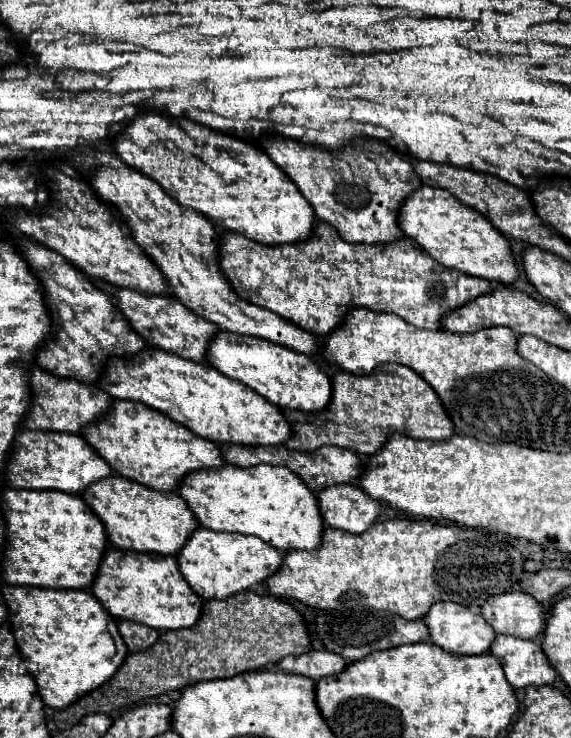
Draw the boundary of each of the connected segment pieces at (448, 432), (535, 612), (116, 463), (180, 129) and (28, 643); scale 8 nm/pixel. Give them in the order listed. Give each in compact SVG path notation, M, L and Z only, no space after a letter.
M382 364L370 374L358 376L352 372L334 372L332 376L332 402L320 414L306 414L296 410L282 410L294 436L286 442L290 450L314 452L322 446L340 446L354 450L362 456L380 452L394 432L406 434L416 440L448 440L454 436L454 424L424 378L408 366Z
M506 592L486 600L482 616L498 634L536 640L546 628L546 608L526 592Z
M116 400L114 404L116 406L112 406L110 416L84 428L82 436L120 476L136 480L158 492L174 492L190 472L220 468L226 464L220 446L210 440L200 440L200 436L192 436L188 428L168 420L162 412L132 400Z
M144 112L116 136L114 148L128 166L156 180L164 188L164 192L168 192L168 196L172 196L178 204L184 204L184 208L194 208L196 212L208 216L208 220L212 220L212 224L220 226L222 230L240 232L242 236L248 236L250 240L256 240L260 244L276 246L296 244L296 240L304 240L304 236L312 232L312 224L316 224L316 216L308 200L300 196L296 184L292 184L292 180L284 176L284 170L280 170L280 166L276 166L256 144L248 144L190 120L172 120L162 112Z
M4 584L2 598L10 608L12 632L24 664L36 678L38 692L48 708L62 710L72 706L104 680L112 680L112 672L128 656L124 640L116 632L116 618L88 590L44 590Z

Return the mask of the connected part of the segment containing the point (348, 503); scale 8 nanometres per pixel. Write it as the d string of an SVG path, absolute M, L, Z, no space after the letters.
M356 484L330 486L330 488L326 488L324 492L318 492L316 498L318 498L320 512L322 512L324 520L326 520L326 524L332 526L332 528L340 528L340 530L352 532L352 534L366 532L366 530L376 522L376 518L380 516L380 502L378 502L378 500L372 500L372 498L370 498L360 486L356 486Z

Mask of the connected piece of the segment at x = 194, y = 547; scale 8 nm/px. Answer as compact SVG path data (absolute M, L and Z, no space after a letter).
M200 526L186 546L178 552L180 570L190 588L204 600L226 600L228 596L242 592L258 582L268 580L282 564L284 554L260 538L244 534L214 532Z

